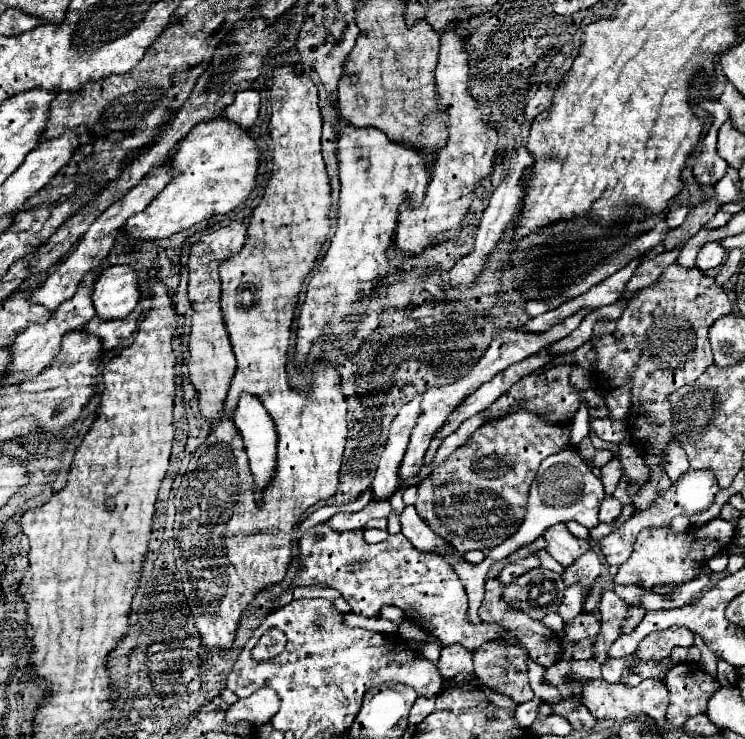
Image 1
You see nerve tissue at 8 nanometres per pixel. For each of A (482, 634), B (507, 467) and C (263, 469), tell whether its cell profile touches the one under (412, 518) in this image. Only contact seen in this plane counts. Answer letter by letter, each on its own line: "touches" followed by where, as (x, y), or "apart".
A: touches (415, 546)
B: touches (431, 528)
C: apart

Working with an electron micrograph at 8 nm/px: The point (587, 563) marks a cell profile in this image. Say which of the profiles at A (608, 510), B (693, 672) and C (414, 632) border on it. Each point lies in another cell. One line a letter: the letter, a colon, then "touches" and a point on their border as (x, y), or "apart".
A: apart
B: apart
C: apart

